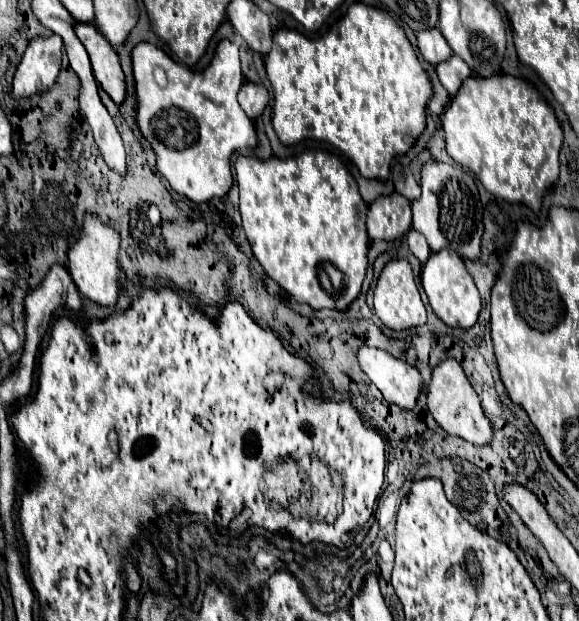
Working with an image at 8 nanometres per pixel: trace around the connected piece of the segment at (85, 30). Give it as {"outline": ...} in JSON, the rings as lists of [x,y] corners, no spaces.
{"outline":[[[77,23],[75,33],[83,43],[83,47],[87,49],[97,83],[117,105],[121,105],[125,101],[127,87],[125,87],[125,75],[117,53],[91,23],[89,25]]]}

